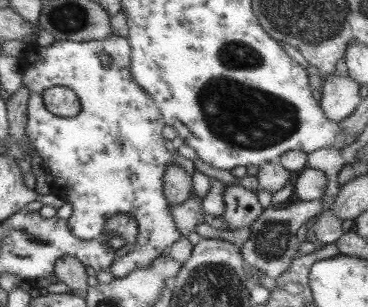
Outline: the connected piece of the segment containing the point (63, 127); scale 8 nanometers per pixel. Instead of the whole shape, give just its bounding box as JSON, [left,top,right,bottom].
[21,34,181,278]

